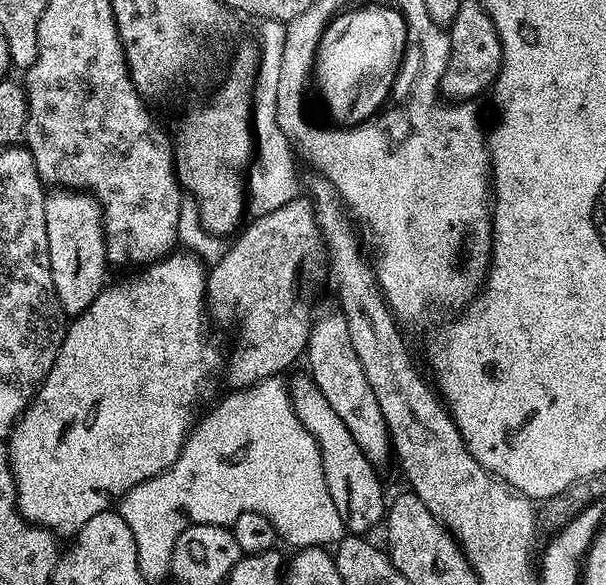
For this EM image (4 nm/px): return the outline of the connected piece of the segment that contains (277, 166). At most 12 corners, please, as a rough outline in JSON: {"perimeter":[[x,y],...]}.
{"perimeter":[[287,26],[257,31],[247,173],[255,217],[298,198],[296,152],[277,122]]}

